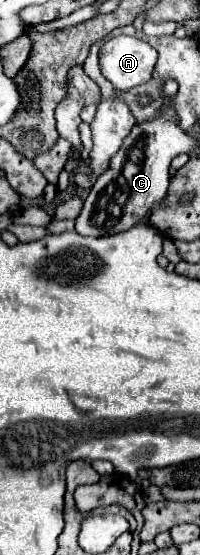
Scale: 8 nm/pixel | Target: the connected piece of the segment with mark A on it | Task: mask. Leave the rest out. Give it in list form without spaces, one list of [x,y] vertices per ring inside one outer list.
[[[113,37],[105,41],[99,51],[101,73],[119,93],[147,83],[153,75],[155,63],[157,51],[137,37]]]

